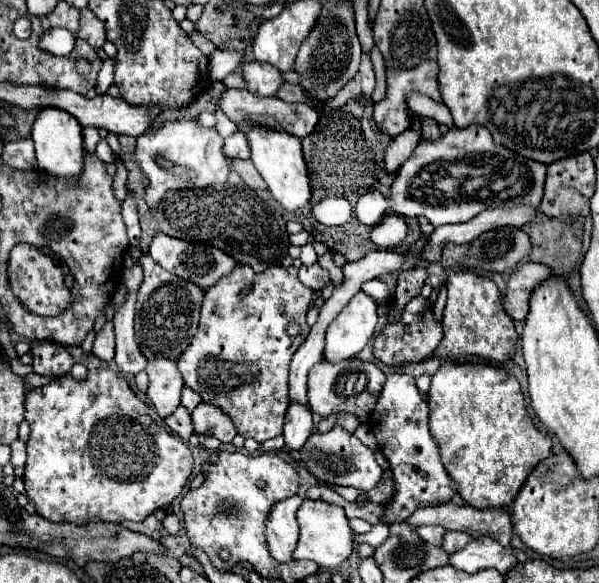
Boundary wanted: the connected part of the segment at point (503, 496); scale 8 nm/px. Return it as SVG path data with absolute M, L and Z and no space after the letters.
M444 364L432 376L428 404L430 430L440 444L442 464L456 480L460 496L466 500L466 504L474 508L508 508L514 502L516 492L528 478L530 470L540 460L550 456L552 438L532 424L530 416L526 414L526 402L520 384L504 368L494 368L490 364Z

